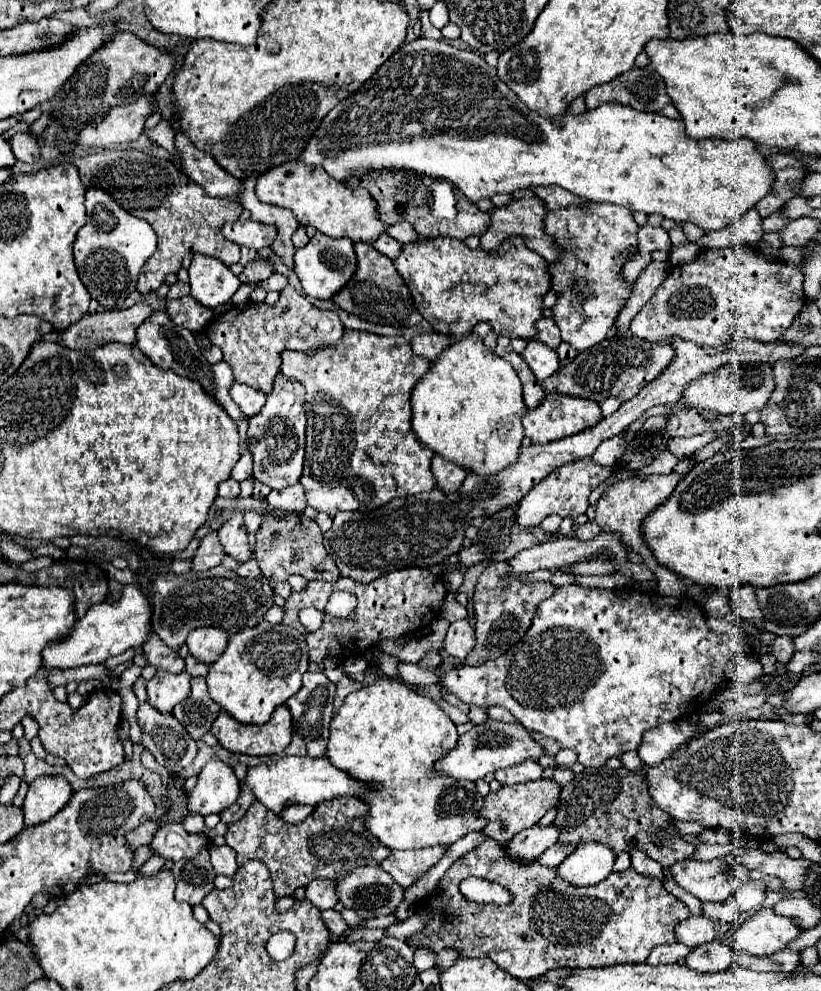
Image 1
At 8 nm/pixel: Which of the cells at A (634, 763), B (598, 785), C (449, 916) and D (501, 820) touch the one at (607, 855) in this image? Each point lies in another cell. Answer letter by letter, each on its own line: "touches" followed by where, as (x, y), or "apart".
A: apart
B: touches (600, 843)
C: touches (580, 886)
D: apart

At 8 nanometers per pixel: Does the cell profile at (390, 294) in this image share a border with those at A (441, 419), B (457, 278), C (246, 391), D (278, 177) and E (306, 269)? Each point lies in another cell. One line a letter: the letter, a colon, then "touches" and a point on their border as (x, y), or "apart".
A: apart
B: touches (408, 289)
C: apart
D: touches (363, 242)
E: touches (352, 272)

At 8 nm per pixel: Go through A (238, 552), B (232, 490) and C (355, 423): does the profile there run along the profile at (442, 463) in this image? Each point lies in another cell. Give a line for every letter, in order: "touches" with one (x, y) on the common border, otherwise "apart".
A: apart
B: apart
C: touches (431, 470)

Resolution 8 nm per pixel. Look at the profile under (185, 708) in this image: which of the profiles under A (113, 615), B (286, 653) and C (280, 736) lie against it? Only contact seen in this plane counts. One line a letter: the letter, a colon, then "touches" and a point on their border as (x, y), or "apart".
A: apart
B: touches (210, 696)
C: touches (214, 720)

